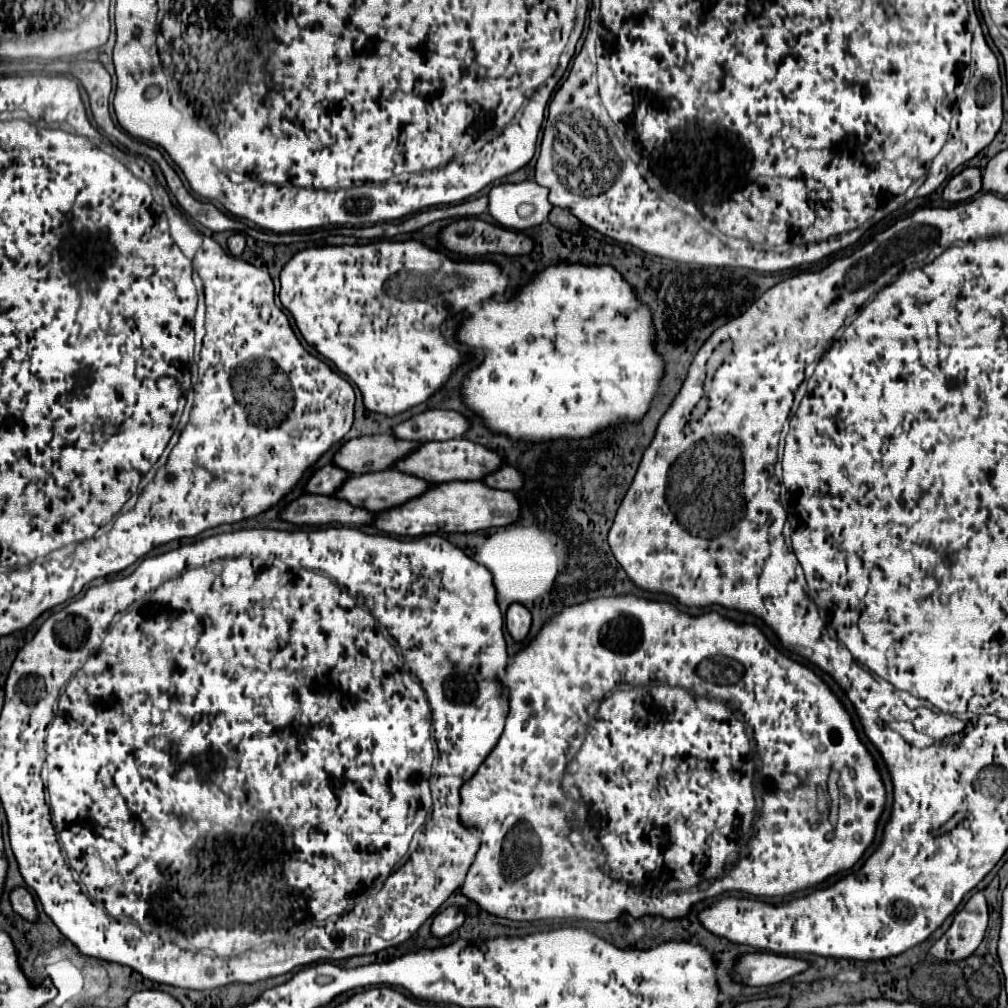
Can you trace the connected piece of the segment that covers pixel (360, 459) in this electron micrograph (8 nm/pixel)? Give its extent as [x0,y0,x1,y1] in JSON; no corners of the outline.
[333,435,419,475]

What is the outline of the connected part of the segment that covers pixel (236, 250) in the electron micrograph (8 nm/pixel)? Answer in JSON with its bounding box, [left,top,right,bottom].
[227,233,245,255]

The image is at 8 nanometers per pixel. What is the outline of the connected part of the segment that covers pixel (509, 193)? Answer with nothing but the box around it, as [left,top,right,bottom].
[489,181,551,229]

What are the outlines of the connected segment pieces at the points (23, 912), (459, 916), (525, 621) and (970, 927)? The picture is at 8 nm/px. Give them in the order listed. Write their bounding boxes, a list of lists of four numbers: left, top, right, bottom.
[[9,887,37,921],[431,907,465,937],[505,605,531,641],[929,893,989,961]]

